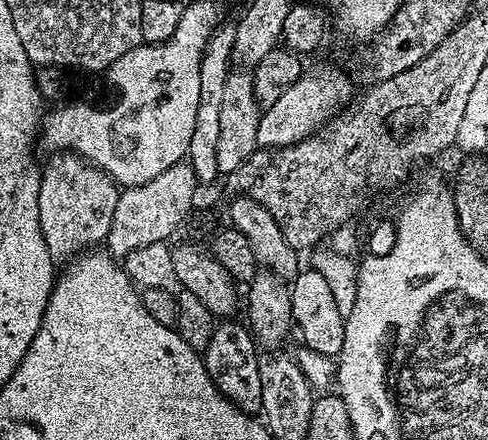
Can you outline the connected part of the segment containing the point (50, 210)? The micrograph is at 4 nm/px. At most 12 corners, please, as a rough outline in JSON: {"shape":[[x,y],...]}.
{"shape":[[73,152],[40,171],[51,256],[104,243],[119,187]]}

